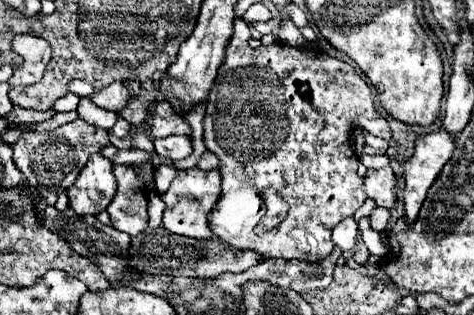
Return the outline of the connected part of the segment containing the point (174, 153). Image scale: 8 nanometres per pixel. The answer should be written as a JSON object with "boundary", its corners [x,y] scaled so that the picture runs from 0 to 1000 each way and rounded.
{"boundary":[[[361,429],[348,441],[327,441],[327,479],[344,498],[357,498],[365,511],[382,511],[390,498],[403,492],[407,460],[403,460],[403,435],[386,435],[386,429]]]}

